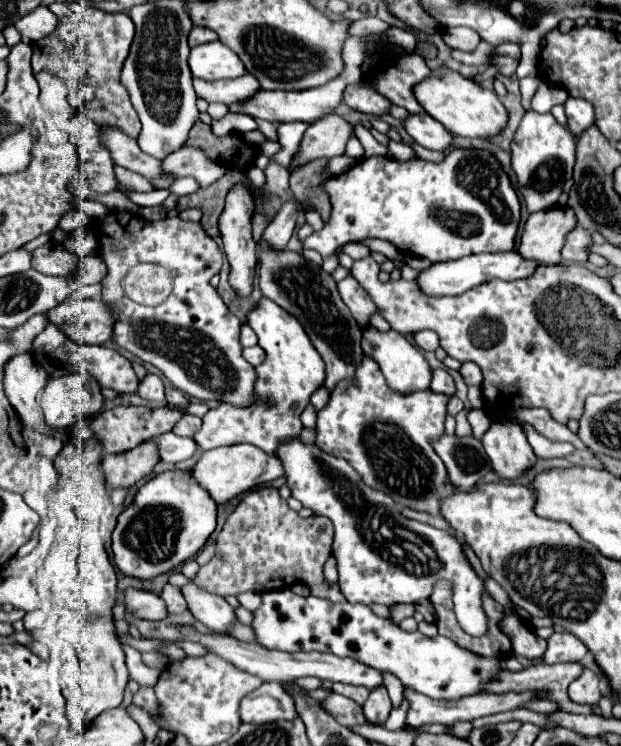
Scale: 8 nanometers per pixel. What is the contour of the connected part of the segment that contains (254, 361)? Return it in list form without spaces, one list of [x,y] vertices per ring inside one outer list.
[[[254,345],[254,347],[246,347],[244,349],[244,359],[250,363],[250,365],[260,365],[264,359],[266,359],[266,351],[260,347],[260,345]]]

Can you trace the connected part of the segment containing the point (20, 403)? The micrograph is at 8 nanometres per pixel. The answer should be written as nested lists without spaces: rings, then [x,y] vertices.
[[[30,353],[14,355],[4,365],[4,393],[10,401],[10,405],[16,409],[20,419],[28,425],[32,425],[40,433],[48,433],[54,437],[66,437],[64,431],[56,431],[46,427],[46,423],[40,419],[40,411],[36,405],[36,395],[40,395],[48,383],[48,375],[44,375],[44,369],[40,363],[32,359]]]

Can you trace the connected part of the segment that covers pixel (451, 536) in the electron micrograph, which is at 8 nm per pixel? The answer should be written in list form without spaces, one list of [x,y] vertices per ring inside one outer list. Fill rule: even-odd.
[[[292,439],[292,443],[280,447],[278,451],[280,461],[284,463],[284,473],[286,473],[286,485],[292,491],[292,497],[298,499],[304,507],[311,509],[316,515],[326,515],[334,523],[334,545],[332,545],[332,555],[336,557],[336,567],[338,567],[338,585],[344,591],[346,597],[352,597],[348,601],[352,603],[382,603],[386,607],[392,607],[396,603],[418,603],[420,599],[430,599],[434,585],[442,579],[450,581],[452,585],[452,595],[454,595],[454,613],[458,617],[460,627],[472,636],[482,636],[487,631],[487,617],[482,609],[482,595],[484,595],[484,585],[482,579],[476,575],[472,565],[468,563],[464,555],[464,543],[458,539],[456,533],[436,529],[432,525],[422,525],[418,521],[406,519],[400,511],[396,509],[394,501],[382,491],[372,491],[370,487],[364,485],[360,475],[340,457],[332,457],[316,449],[314,445],[304,445],[300,439]],[[382,523],[390,525],[396,537],[382,537],[380,527]]]

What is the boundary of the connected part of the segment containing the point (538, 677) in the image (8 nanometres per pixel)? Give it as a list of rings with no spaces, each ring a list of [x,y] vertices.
[[[536,661],[534,665],[512,673],[512,671],[504,671],[504,675],[500,675],[500,679],[496,679],[496,683],[492,683],[492,687],[488,687],[488,693],[508,693],[508,691],[536,691],[536,689],[546,689],[550,691],[548,699],[556,701],[560,705],[560,711],[570,711],[570,713],[584,713],[584,715],[592,714],[591,706],[576,705],[568,699],[566,695],[566,687],[578,677],[582,675],[586,667],[582,663],[556,663],[556,665],[548,665],[544,661]]]

